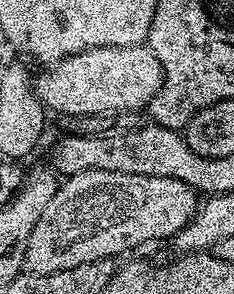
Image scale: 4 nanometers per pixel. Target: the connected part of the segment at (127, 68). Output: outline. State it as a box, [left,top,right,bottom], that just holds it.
[33,44,163,116]

